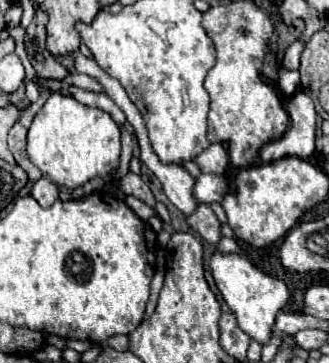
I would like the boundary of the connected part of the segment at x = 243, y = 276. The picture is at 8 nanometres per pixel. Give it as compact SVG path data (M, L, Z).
M214 252L210 258L210 270L216 280L216 286L228 304L228 308L234 312L238 326L260 344L266 344L272 334L272 324L276 314L282 310L282 306L288 302L290 294L284 282L276 282L266 272L262 272L258 266L254 266L248 258L240 254L222 254Z

